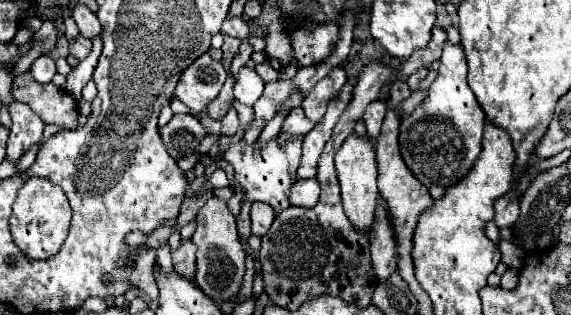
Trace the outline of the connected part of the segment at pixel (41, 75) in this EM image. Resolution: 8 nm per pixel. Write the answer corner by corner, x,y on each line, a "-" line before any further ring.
49,55
39,57
39,59
33,61
33,65
29,67
29,73
33,73
35,81
39,81
39,83
49,83
49,81
53,79
53,75
55,75
55,61
53,61
53,57
49,57

